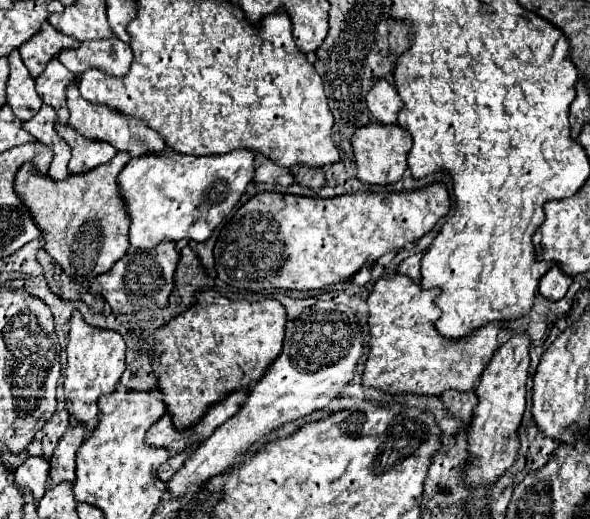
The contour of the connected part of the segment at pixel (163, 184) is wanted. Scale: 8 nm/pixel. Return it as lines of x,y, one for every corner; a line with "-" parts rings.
166,147
162,153
150,153
142,157
134,157
128,165
120,171
118,183
124,199
128,199
126,207
130,211
130,245
136,249
152,249
160,241
178,241
178,239
194,239
206,241
218,223
232,211
232,207
240,201
246,193
248,183
254,179
254,153
248,149
234,149
226,155
208,155
208,157
194,157
194,155
178,155
178,151

